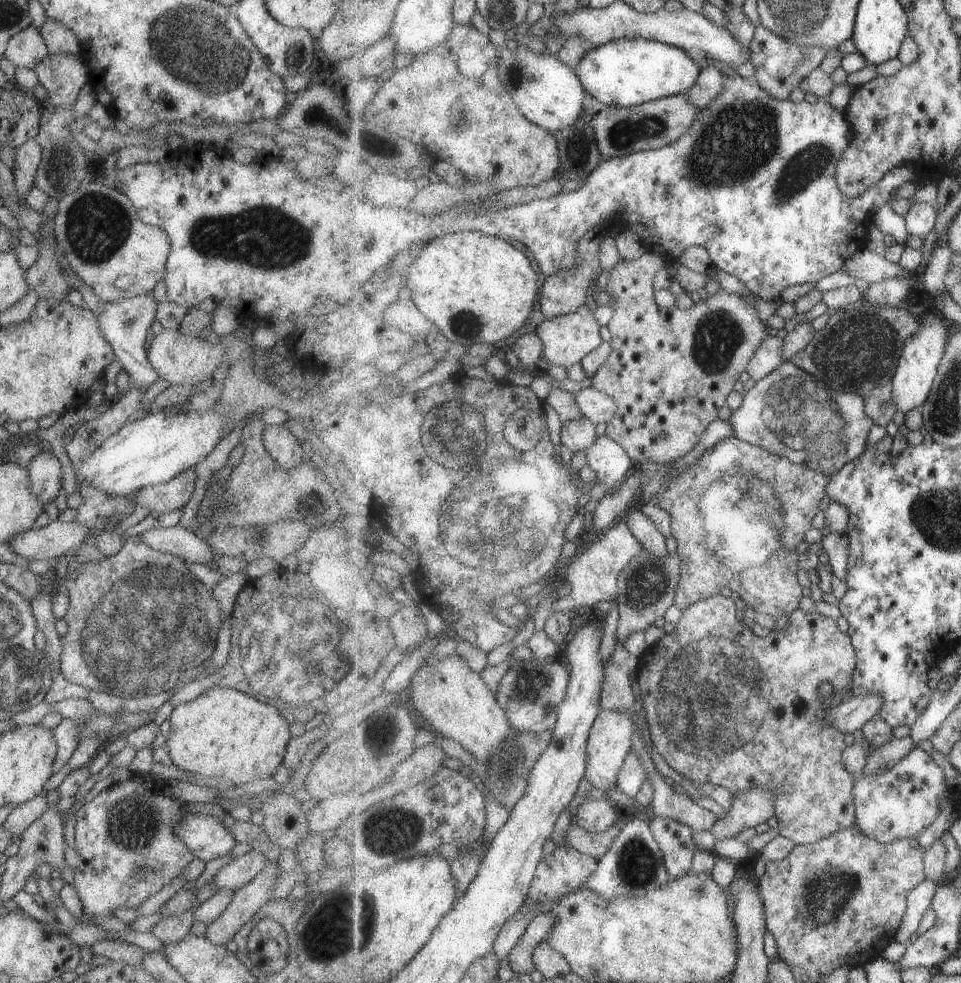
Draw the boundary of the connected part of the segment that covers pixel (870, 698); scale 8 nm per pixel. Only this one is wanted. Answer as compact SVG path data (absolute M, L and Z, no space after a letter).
M862 695L846 700L827 712L827 723L846 734L862 730L883 707L880 695Z

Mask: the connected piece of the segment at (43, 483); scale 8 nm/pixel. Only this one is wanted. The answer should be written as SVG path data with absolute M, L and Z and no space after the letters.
M48 442L44 443L42 452L31 459L27 469L31 491L36 493L44 504L56 499L62 488L62 464Z

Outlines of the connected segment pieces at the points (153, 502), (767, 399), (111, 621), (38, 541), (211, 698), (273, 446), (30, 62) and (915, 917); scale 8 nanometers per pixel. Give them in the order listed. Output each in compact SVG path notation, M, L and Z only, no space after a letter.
M189 468L168 482L141 488L138 494L134 494L137 506L160 514L182 509L192 498L196 476L196 469Z
M792 360L784 362L770 376L744 393L743 405L732 414L730 420L736 427L737 436L742 440L832 476L867 451L870 432L874 424L877 424L867 413L865 396L860 393L845 393L826 386L817 376L800 368Z
M137 536L130 537L122 545L118 553L104 557L98 562L88 563L75 579L72 579L71 575L67 574L63 581L70 595L70 603L64 617L68 629L66 634L61 636L64 652L61 654L59 667L72 684L83 686L89 690L96 690L96 692L114 694L116 698L158 698L158 694L162 694L162 691L173 691L182 670L198 668L206 660L210 660L219 631L218 624L222 614L220 604L212 598L212 588L202 584L197 578L193 578L192 573L186 566L186 562L180 557L154 550L147 544L140 542Z
M60 519L50 521L46 526L36 528L32 527L19 535L13 536L9 542L9 548L16 554L24 556L29 561L36 560L54 560L62 555L73 553L82 543L88 542L87 529L84 525L76 522L65 523Z
M212 687L196 699L177 704L170 717L171 731L166 740L173 764L180 770L191 772L204 782L215 782L217 778L228 778L234 784L244 784L252 778L264 780L273 776L276 768L283 764L291 736L288 722L280 715L281 708L265 703L259 698L230 687Z
M284 423L266 425L261 437L263 438L263 445L272 458L276 459L285 468L295 467L296 462L303 458L300 440Z
M28 25L16 33L5 48L5 58L12 61L16 67L34 69L35 66L49 55L44 37L34 25Z
M926 879L910 894L909 907L903 920L899 934L895 936L898 942L910 942L910 938L918 933L922 919L934 904L937 892L942 883Z

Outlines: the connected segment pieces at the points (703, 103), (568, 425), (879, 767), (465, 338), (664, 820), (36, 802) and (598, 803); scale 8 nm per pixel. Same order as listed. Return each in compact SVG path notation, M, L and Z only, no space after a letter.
M716 66L704 67L698 84L692 87L688 94L689 99L701 109L711 105L724 91L727 76Z
M586 416L564 422L562 427L562 444L572 452L586 452L598 440L598 426Z
M910 736L903 739L894 738L892 742L882 748L875 748L864 775L873 775L892 768L904 760L916 747L916 741Z
M460 231L457 233L450 233L443 237L434 239L430 244L420 253L420 256L410 265L409 275L407 278L407 289L413 295L413 299L416 304L422 309L422 312L433 323L436 323L440 330L453 342L463 344L470 347L474 344L498 344L509 339L514 332L520 330L525 324L526 320L530 318L534 306L540 300L540 278L538 278L538 272L534 270L534 264L532 260L526 256L524 249L518 249L514 244L510 244L506 238L495 237L484 234L482 231Z
M657 815L651 825L663 848L672 878L691 873L694 856L700 849L694 836L695 830L690 825L662 815Z
M40 794L11 810L2 827L8 829L16 838L20 838L21 834L48 809L48 799Z
M608 797L585 800L577 812L575 823L592 832L607 831L615 825L623 813Z

